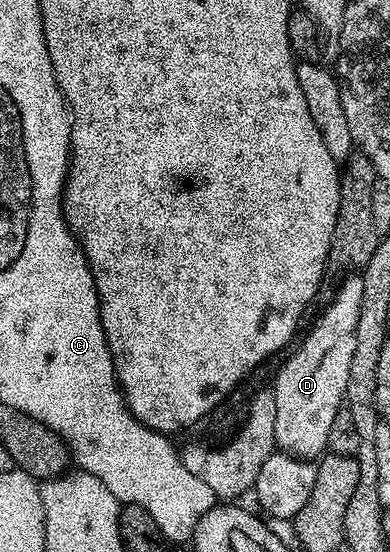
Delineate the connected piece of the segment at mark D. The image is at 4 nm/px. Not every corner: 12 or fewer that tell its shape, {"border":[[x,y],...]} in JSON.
{"border":[[360,275],[270,387],[277,448],[316,461],[345,406]]}

